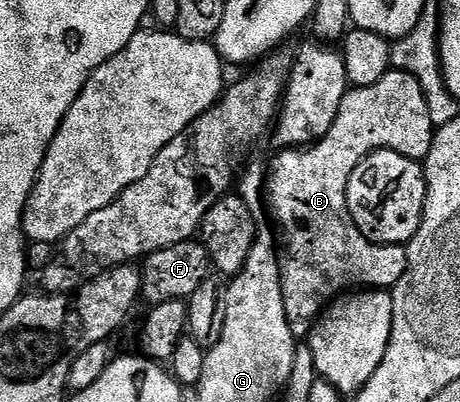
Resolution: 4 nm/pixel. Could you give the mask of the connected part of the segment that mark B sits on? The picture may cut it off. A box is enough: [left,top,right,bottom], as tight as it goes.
[268,68,435,338]

